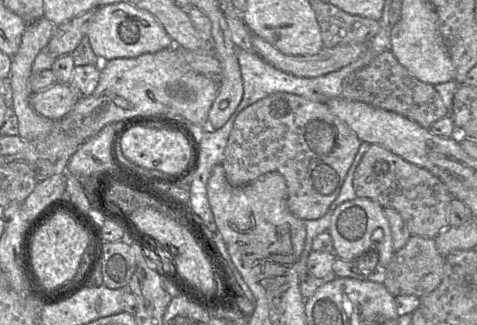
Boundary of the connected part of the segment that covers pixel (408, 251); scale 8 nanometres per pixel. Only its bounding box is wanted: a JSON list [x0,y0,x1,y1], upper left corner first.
[383,236,445,298]

